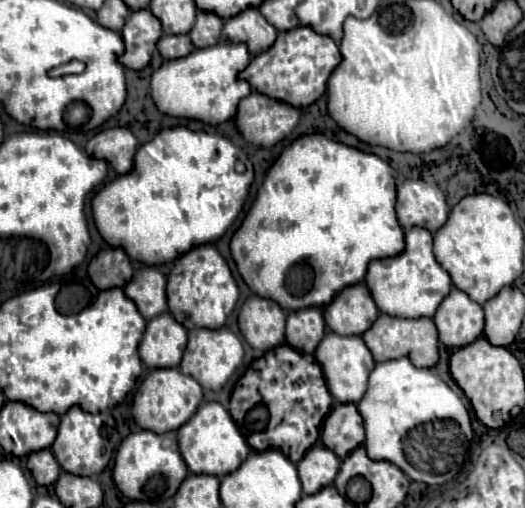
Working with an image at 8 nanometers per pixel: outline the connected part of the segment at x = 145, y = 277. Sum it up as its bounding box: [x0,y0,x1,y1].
[123,268,167,320]

